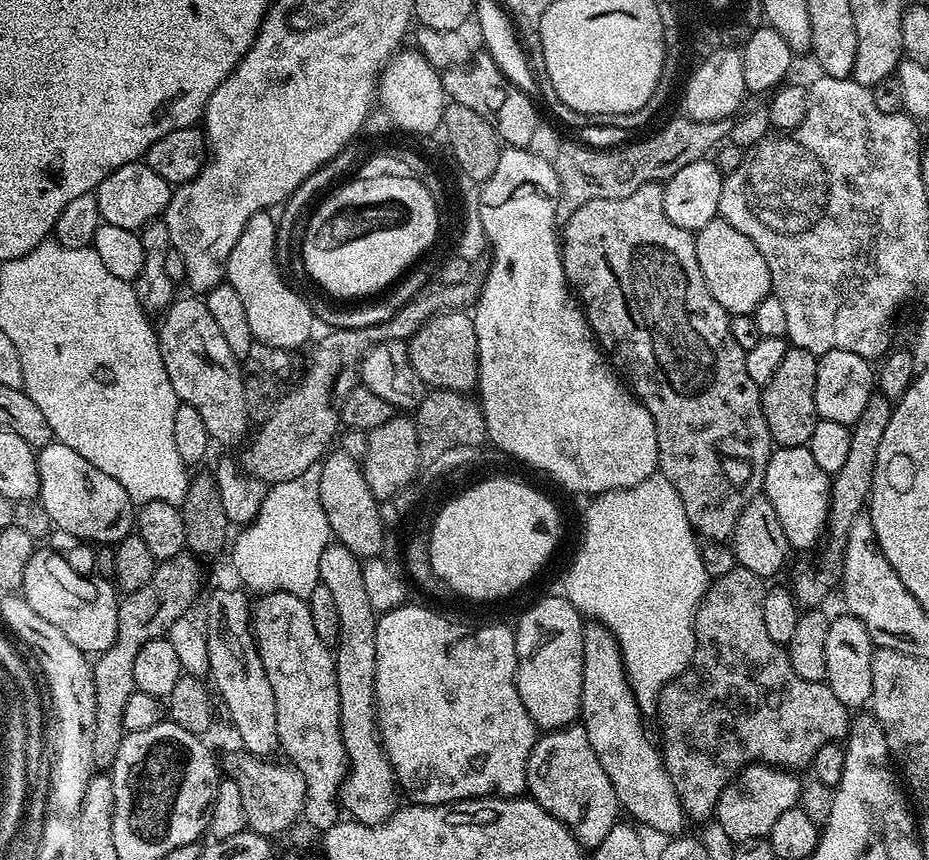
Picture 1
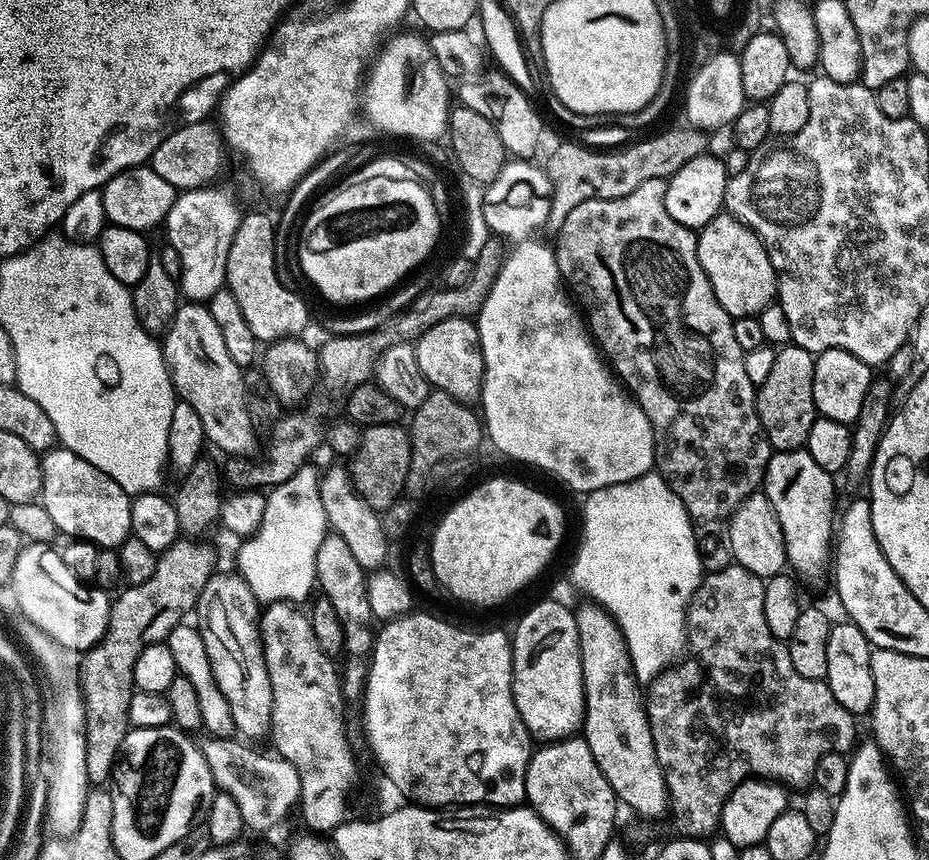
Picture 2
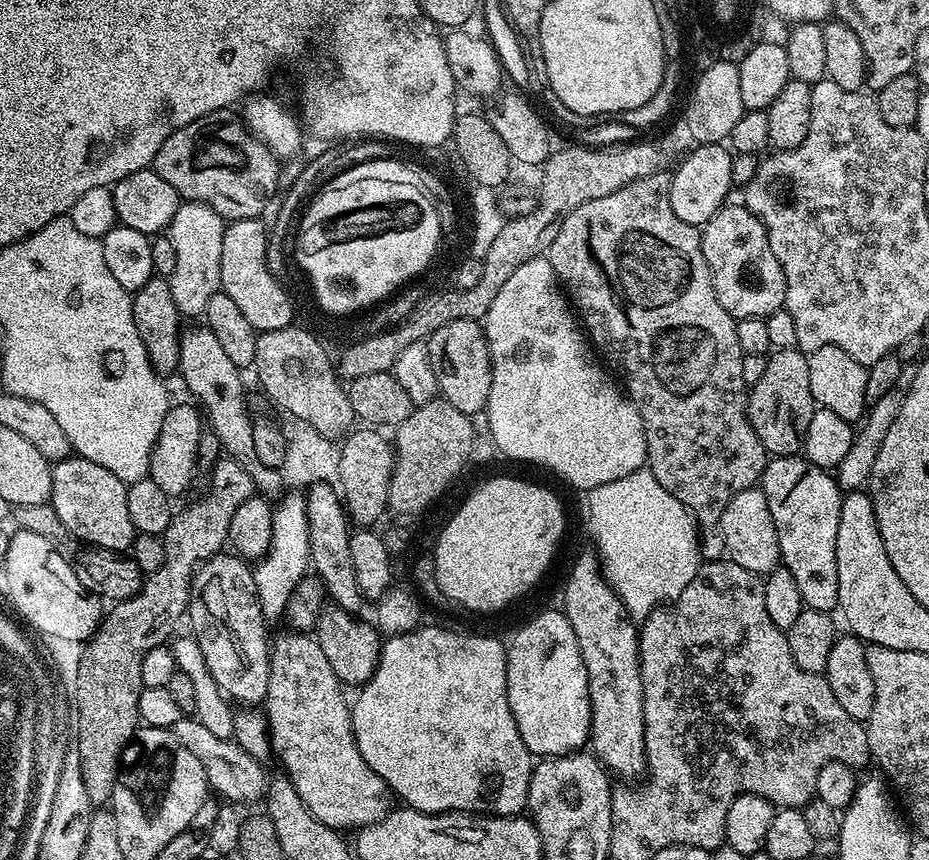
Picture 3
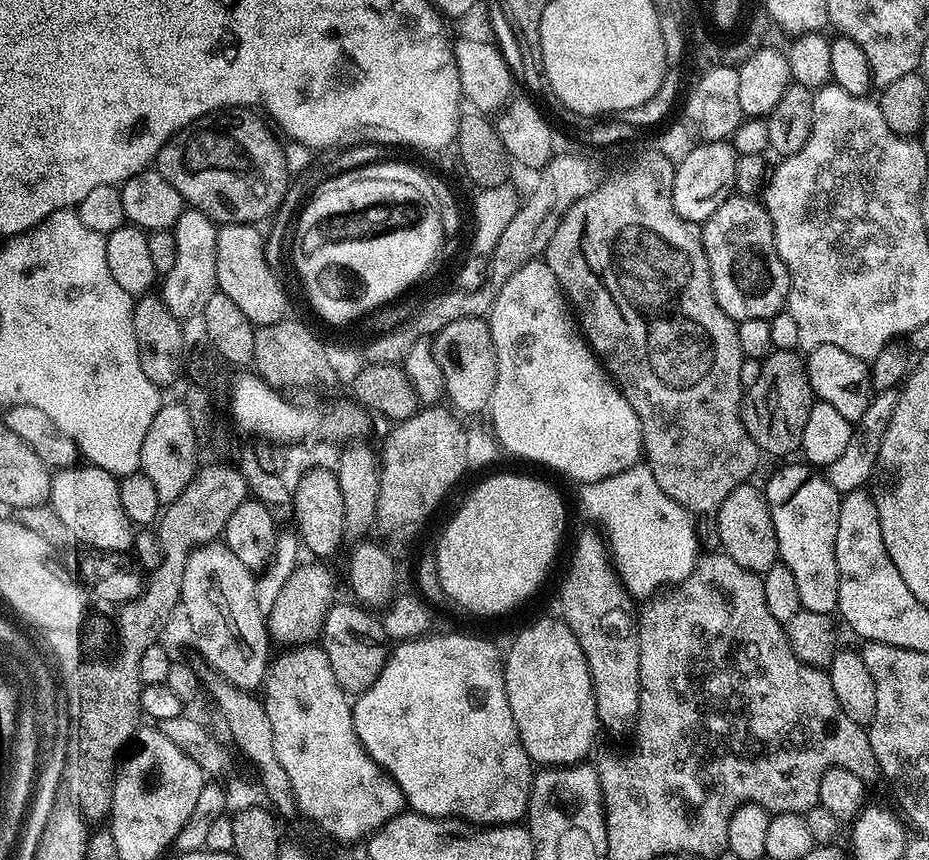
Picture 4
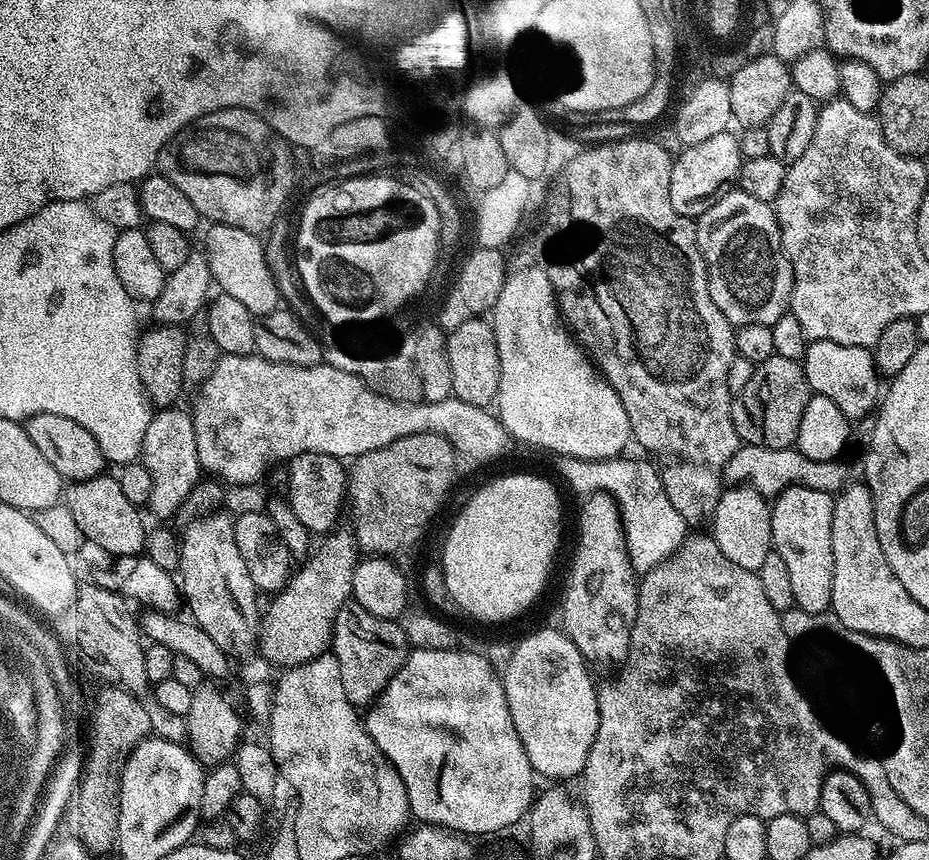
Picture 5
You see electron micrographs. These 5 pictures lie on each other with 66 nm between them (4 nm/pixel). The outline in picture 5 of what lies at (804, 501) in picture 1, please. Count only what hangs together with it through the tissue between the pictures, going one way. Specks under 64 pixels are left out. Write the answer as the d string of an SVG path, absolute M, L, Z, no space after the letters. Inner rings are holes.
M793 486L775 497L771 510L774 551L790 570L795 607L810 610L810 614L829 611L834 590L833 497L822 490Z

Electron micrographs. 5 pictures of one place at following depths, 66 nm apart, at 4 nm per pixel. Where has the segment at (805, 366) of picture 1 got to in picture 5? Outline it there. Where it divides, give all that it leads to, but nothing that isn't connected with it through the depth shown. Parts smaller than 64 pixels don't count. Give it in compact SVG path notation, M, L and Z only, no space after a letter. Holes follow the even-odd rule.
M775 354L769 357L769 360L761 359L755 365L757 368L753 370L752 377L745 382L740 397L736 396L733 399L732 421L736 433L745 445L791 448L798 438L798 430L802 426L802 414L813 391L806 382L801 361L782 358Z

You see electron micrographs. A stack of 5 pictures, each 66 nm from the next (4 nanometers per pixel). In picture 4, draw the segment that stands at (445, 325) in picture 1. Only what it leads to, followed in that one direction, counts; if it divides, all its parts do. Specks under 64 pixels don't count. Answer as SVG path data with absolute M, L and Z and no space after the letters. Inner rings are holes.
M476 316L458 318L457 321L450 322L449 325L435 334L432 340L432 349L435 352L435 357L438 358L438 366L442 369L447 403L460 414L463 412L480 412L483 408L485 411L491 405L494 382L498 378L496 351L487 319L483 316Z

